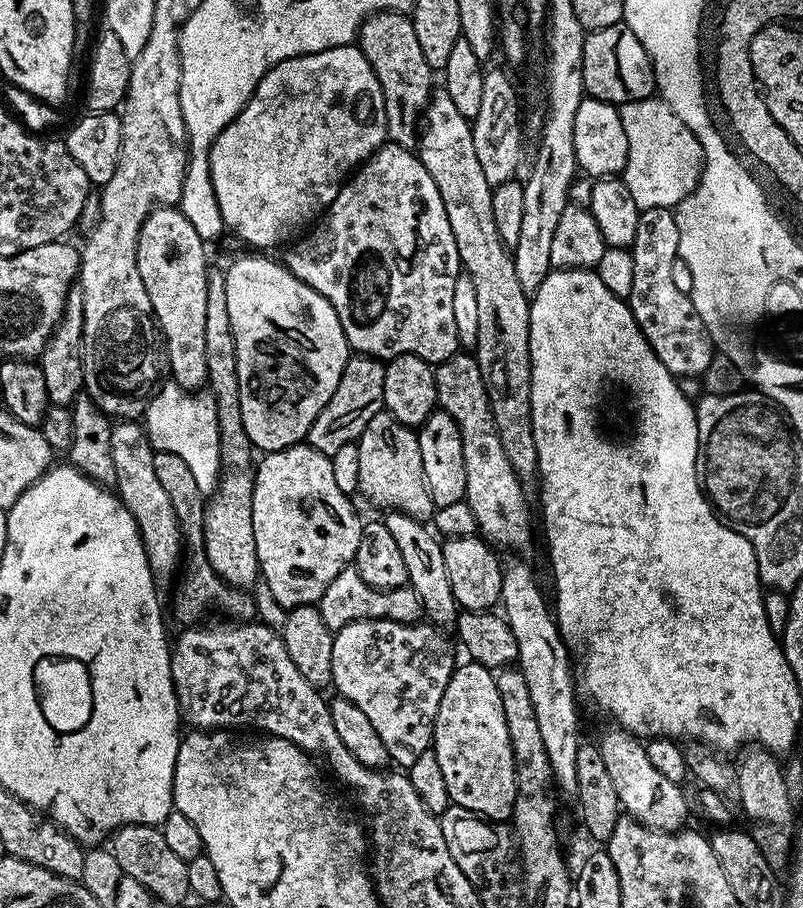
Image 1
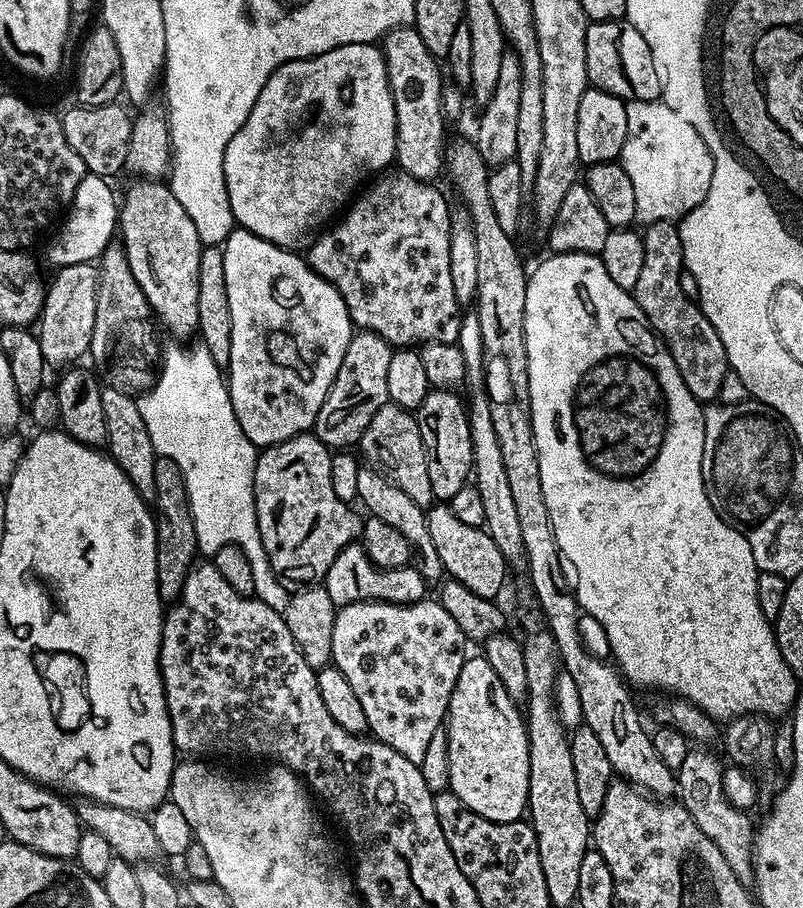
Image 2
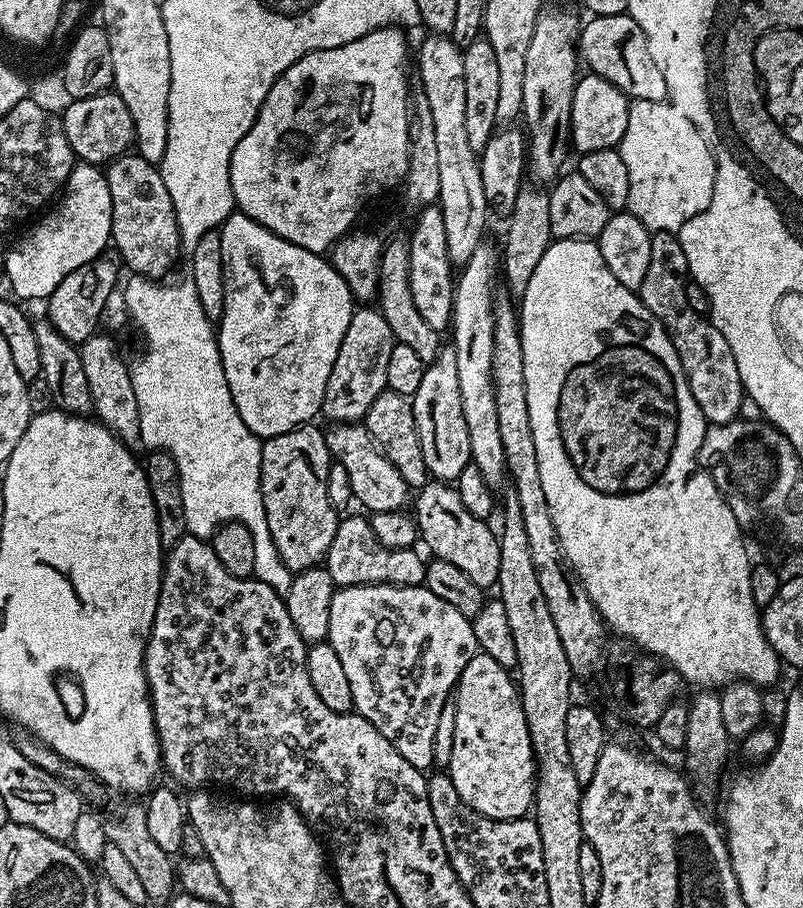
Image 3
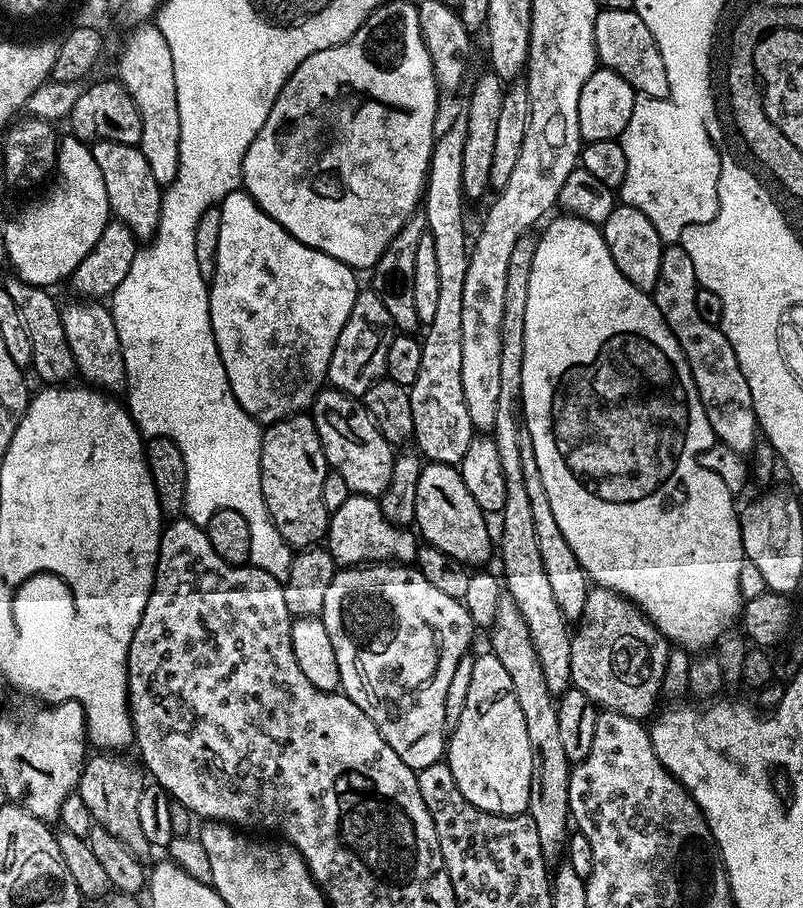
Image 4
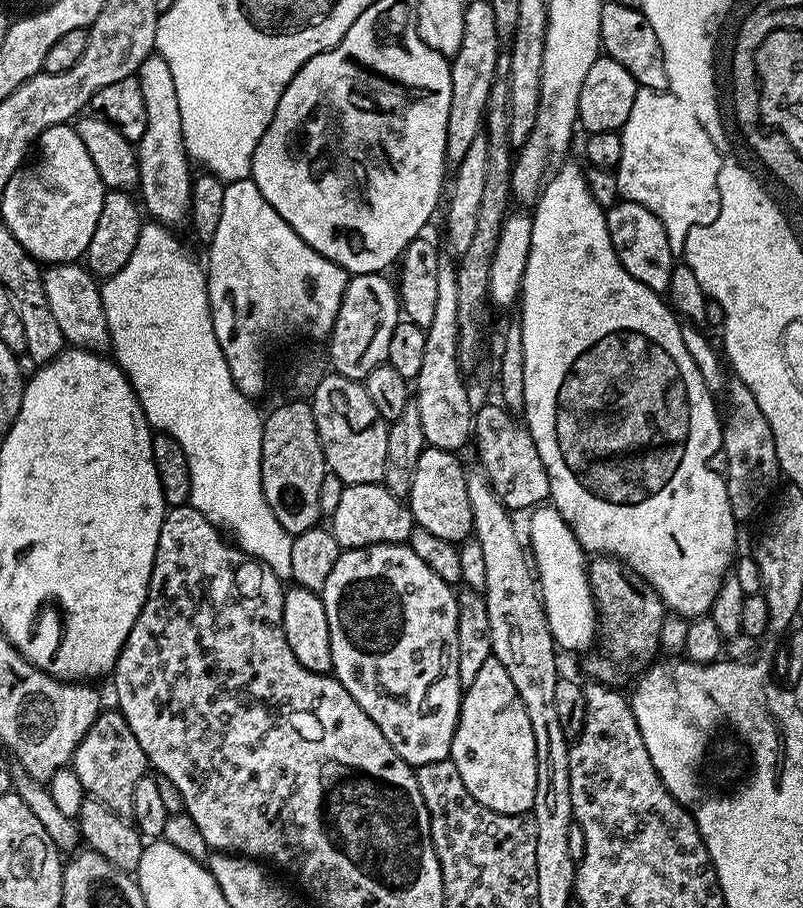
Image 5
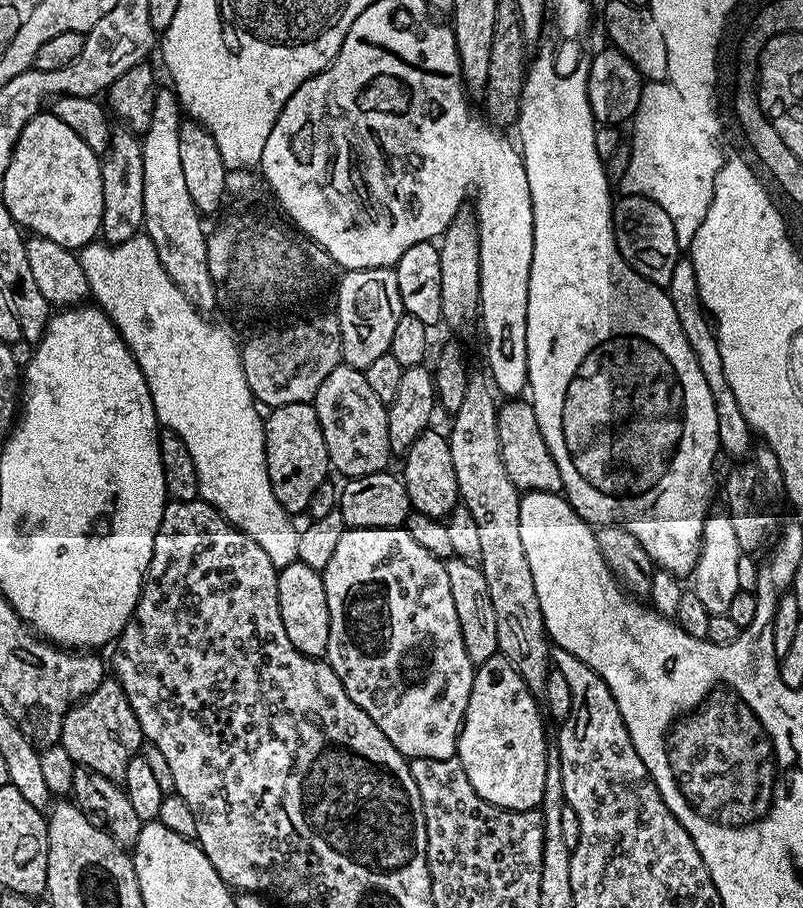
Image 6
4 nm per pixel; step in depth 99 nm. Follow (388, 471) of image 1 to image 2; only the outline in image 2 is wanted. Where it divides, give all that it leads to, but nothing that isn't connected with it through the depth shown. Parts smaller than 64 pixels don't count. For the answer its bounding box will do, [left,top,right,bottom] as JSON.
[358,402,434,509]

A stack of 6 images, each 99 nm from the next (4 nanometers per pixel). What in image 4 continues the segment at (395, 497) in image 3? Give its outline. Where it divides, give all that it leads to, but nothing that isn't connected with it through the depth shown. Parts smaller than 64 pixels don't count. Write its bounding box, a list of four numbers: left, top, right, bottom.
[310,386,396,498]

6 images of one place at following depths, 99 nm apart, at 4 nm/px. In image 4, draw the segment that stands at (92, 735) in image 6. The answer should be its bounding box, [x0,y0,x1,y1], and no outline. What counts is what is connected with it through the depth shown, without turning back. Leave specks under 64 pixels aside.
[78,754,154,857]

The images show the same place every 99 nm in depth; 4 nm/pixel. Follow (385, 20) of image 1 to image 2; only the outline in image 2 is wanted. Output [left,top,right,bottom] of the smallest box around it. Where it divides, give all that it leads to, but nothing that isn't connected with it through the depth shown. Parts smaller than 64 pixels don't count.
[382,27,446,181]

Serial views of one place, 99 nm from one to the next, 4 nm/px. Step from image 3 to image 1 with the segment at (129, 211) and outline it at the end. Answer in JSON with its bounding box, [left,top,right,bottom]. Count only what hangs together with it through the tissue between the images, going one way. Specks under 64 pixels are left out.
[136,206,210,390]

